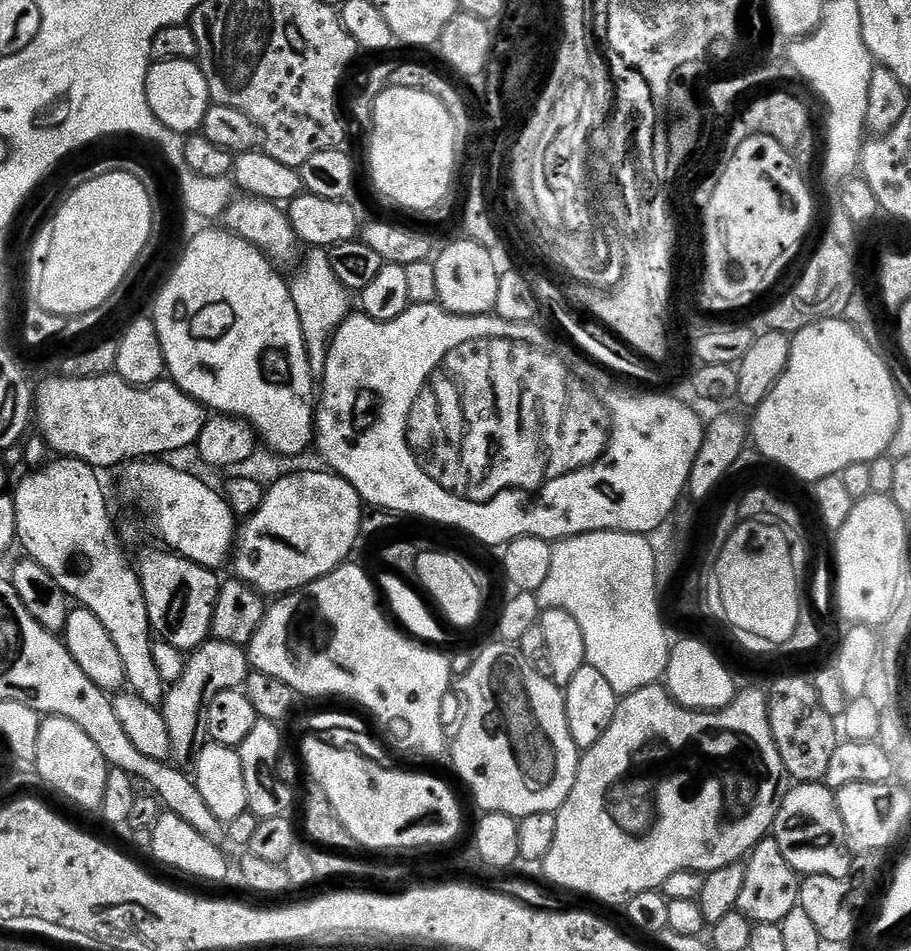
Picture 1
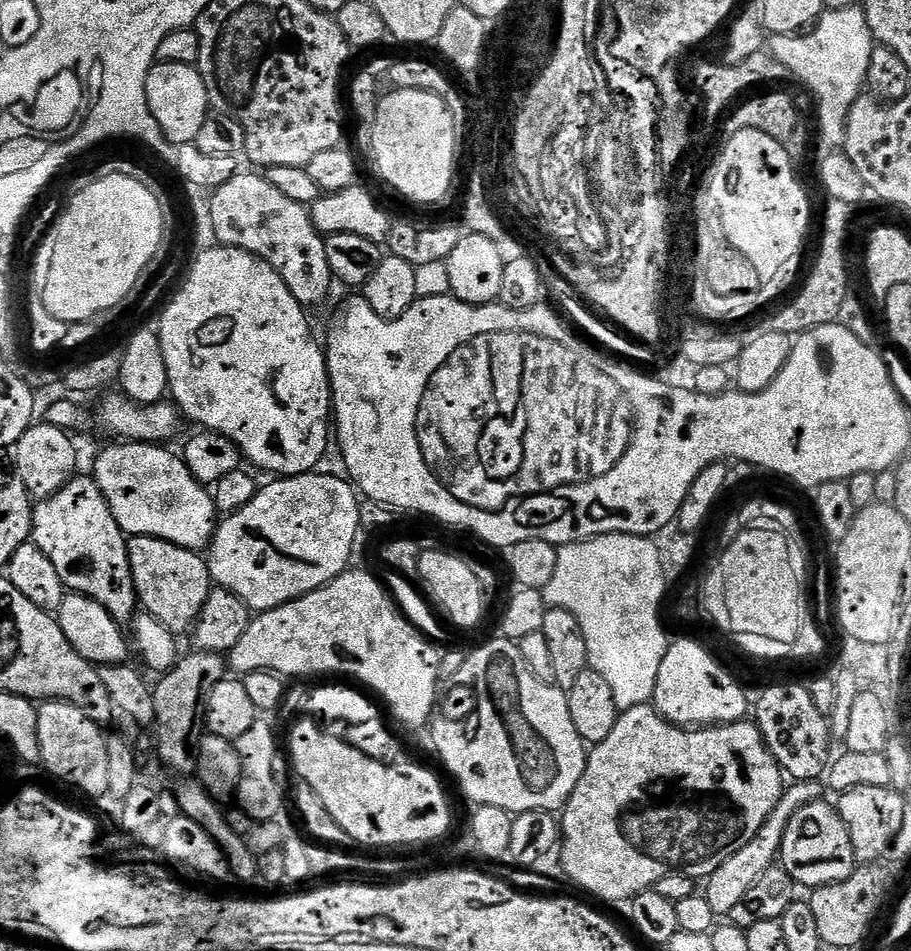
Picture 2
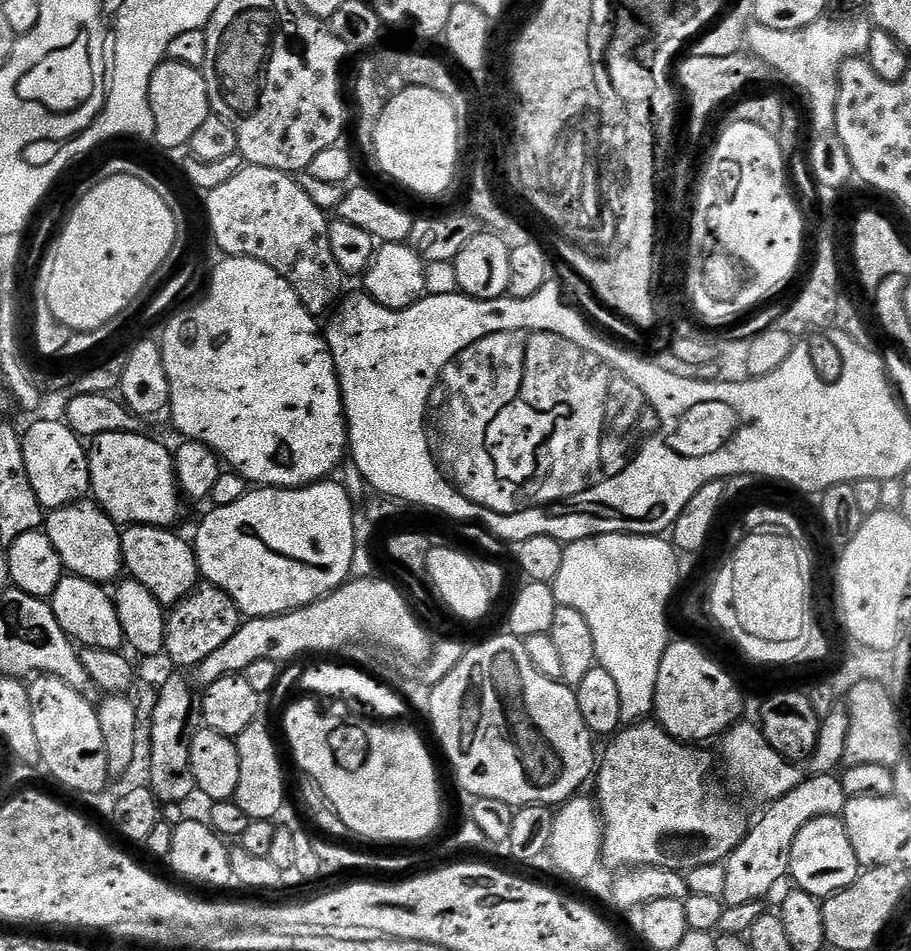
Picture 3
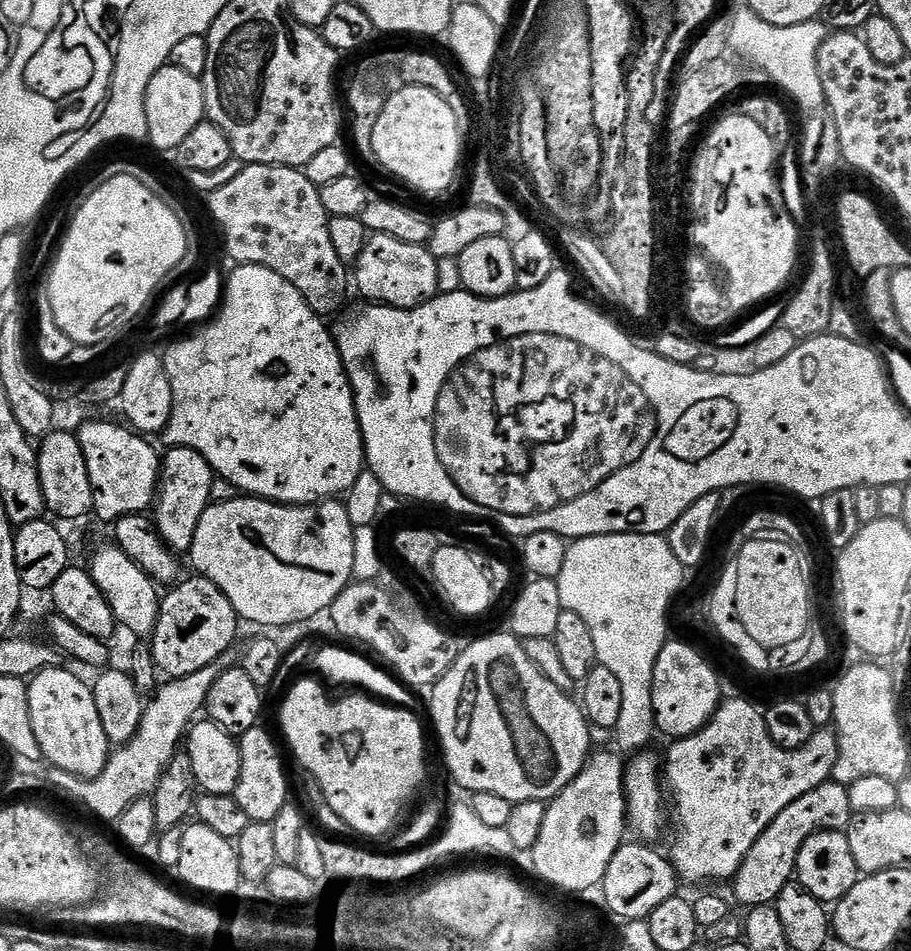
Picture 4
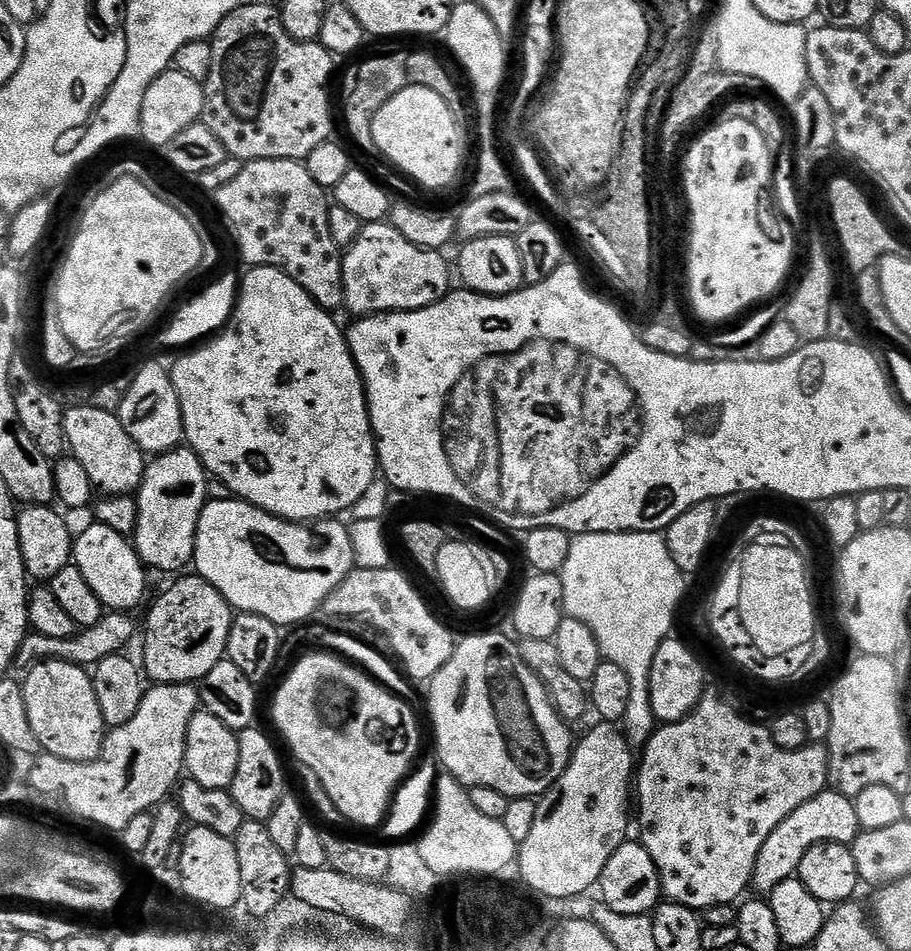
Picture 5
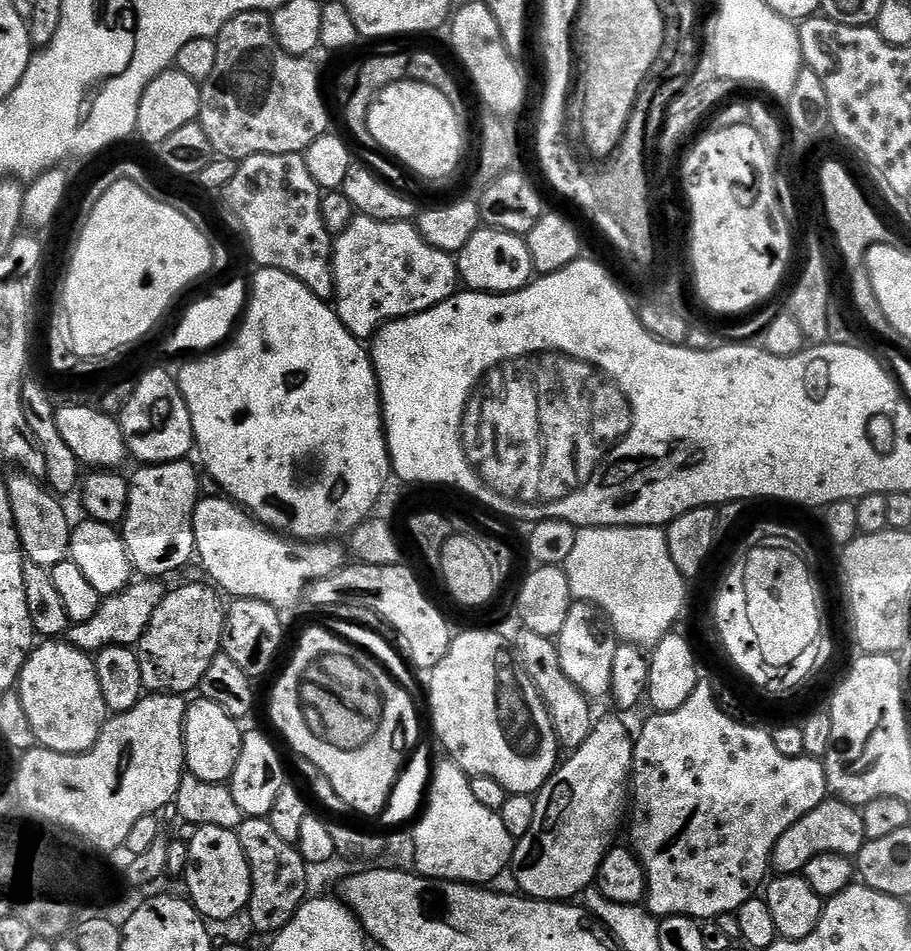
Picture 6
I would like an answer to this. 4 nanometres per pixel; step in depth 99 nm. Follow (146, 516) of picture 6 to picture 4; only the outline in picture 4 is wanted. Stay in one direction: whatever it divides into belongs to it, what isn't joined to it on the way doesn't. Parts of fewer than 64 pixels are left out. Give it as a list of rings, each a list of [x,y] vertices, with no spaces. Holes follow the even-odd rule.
[[[172,446],[167,451],[168,453],[163,453],[162,456],[162,467],[158,481],[158,503],[154,508],[154,513],[156,512],[154,524],[158,529],[160,539],[173,552],[183,554],[191,549],[198,522],[212,500],[214,473],[207,460],[199,456],[192,448]]]

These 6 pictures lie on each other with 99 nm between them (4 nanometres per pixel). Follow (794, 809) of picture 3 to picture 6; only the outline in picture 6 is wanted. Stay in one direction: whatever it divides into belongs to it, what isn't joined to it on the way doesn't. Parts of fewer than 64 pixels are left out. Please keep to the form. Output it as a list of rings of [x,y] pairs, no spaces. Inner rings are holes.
[[[829,798],[823,800],[814,810],[810,810],[778,842],[772,850],[771,867],[779,875],[794,876],[803,873],[806,862],[810,858],[818,858],[818,854],[838,854],[855,858],[862,850],[866,840],[866,826],[862,826],[860,808],[848,804],[844,800]]]

